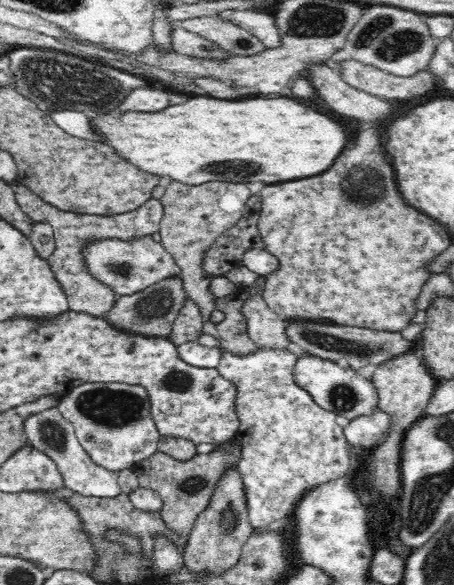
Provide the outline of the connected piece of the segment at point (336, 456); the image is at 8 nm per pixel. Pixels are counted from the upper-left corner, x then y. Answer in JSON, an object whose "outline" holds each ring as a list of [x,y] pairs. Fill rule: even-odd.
{"outline":[[[188,341],[176,346],[178,356],[196,368],[217,368],[221,376],[235,382],[237,393],[237,414],[239,414],[239,435],[237,440],[243,444],[243,457],[239,461],[238,473],[241,476],[248,516],[254,529],[267,527],[269,523],[289,517],[297,509],[297,503],[317,485],[331,483],[350,475],[352,471],[349,447],[344,428],[337,423],[337,414],[319,407],[308,391],[294,382],[294,367],[297,355],[278,349],[260,348],[257,353],[247,357],[237,357],[223,351],[221,347],[205,347],[199,341]]]}

